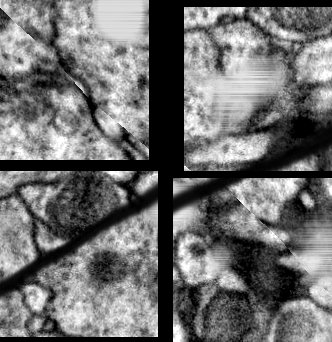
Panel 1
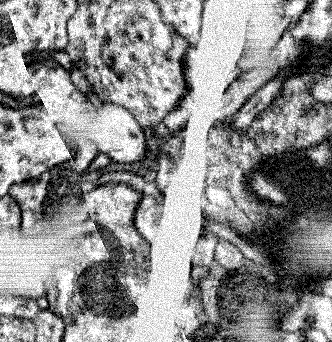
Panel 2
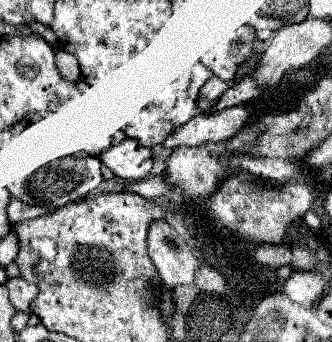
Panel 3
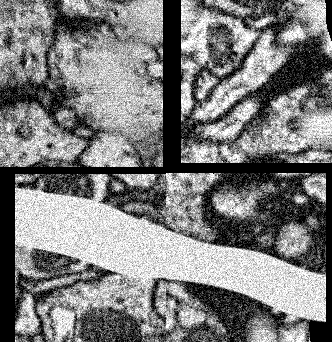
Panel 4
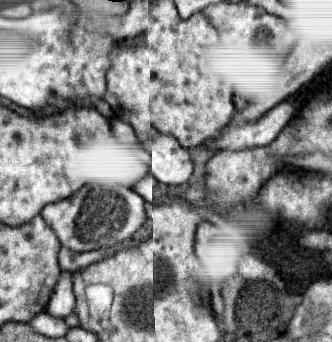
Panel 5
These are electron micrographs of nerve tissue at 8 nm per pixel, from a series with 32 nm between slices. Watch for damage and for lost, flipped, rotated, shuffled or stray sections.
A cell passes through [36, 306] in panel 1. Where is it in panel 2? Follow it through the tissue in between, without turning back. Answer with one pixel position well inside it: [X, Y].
[49, 328]

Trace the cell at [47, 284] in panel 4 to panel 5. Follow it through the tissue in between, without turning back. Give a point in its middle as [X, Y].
[72, 261]

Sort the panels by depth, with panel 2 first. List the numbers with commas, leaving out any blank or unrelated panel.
2, 4, 5, 3, 1

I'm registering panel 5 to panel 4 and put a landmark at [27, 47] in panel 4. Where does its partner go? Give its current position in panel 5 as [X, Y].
[86, 72]

